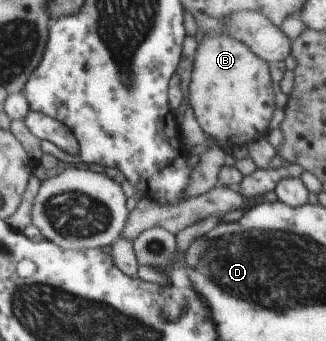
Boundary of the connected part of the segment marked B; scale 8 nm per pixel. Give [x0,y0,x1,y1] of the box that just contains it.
[188,33,277,147]

